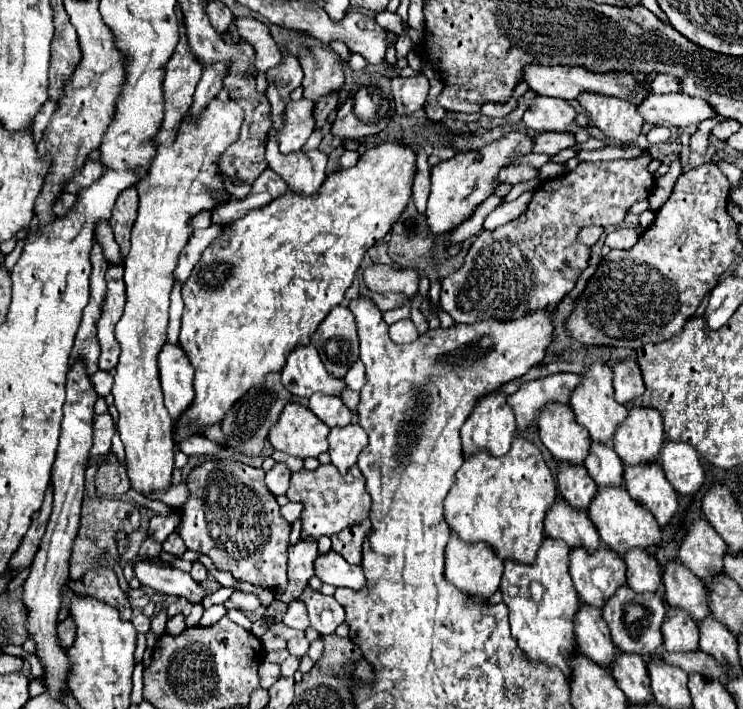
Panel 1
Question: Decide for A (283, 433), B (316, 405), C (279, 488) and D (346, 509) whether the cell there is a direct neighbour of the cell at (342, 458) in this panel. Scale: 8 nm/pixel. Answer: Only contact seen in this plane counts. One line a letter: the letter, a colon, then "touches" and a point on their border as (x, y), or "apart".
A: touches (327, 440)
B: touches (342, 426)
C: apart
D: touches (339, 471)

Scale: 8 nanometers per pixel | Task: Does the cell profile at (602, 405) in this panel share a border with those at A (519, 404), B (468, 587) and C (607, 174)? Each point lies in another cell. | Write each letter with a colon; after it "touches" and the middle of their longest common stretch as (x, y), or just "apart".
A: touches (576, 388)
B: apart
C: apart

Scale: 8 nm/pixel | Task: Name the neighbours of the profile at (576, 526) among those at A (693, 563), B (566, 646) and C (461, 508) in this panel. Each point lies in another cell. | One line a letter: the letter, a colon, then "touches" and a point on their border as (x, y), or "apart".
A: apart
B: touches (561, 540)
C: touches (546, 514)

